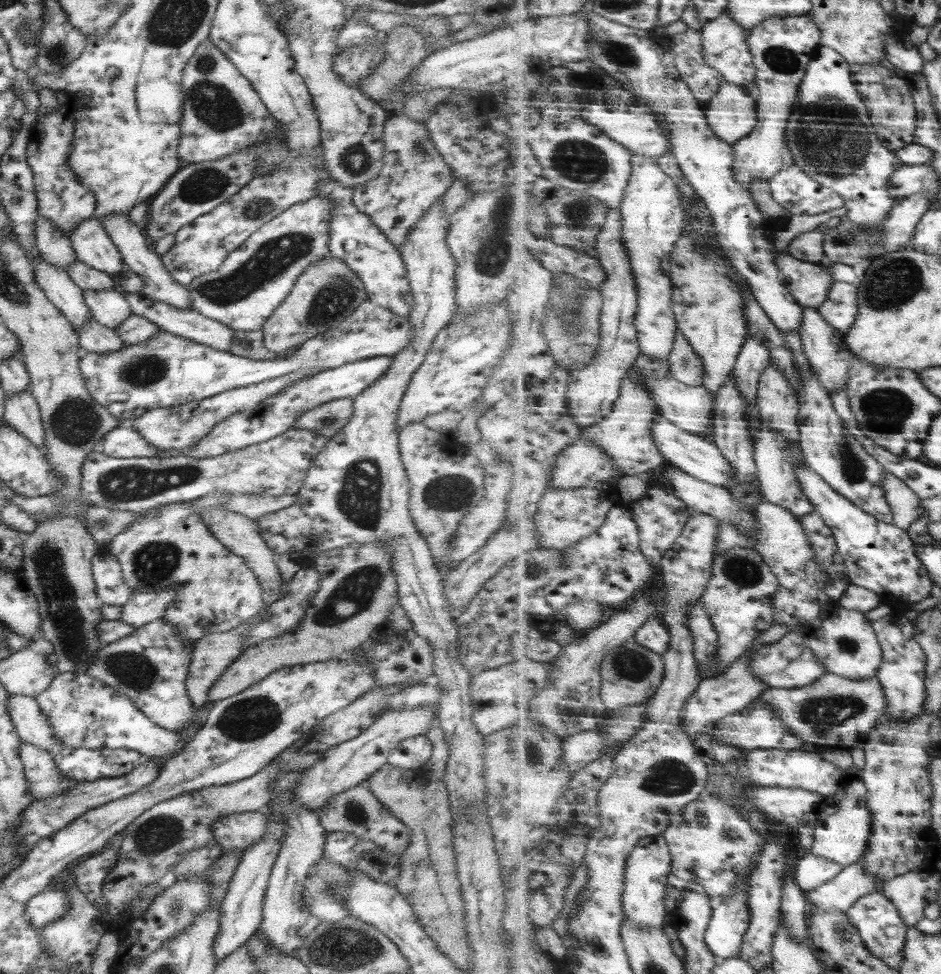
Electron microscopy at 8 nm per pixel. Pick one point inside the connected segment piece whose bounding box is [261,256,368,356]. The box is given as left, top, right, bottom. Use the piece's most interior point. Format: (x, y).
(327, 292)

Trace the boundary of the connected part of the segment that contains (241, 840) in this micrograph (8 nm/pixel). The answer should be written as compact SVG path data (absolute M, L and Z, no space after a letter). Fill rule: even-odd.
M264 811L240 812L218 817L212 825L213 838L228 850L246 850L268 833Z

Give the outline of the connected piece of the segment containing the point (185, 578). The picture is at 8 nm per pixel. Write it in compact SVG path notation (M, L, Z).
M184 501L164 504L145 516L135 518L124 532L106 544L105 549L119 560L124 580L134 592L150 592L166 587L177 594L163 619L177 628L179 637L191 648L191 652L195 642L206 634L232 630L265 608L265 591L247 560L243 556L232 556L232 552L214 538L202 515L191 510Z

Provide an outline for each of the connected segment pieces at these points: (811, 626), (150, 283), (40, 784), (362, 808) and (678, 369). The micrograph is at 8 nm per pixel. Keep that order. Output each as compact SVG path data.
M834 600L825 616L809 623L802 631L805 646L810 647L830 673L851 680L864 680L879 675L885 661L885 651L875 626L866 618L866 612L850 610Z
M116 213L104 215L101 224L113 241L113 244L119 249L126 270L138 274L142 278L142 281L144 281L144 286L140 292L142 295L165 302L174 308L181 308L182 310L191 308L191 298L187 287L176 284L172 280L172 276L162 266L160 256L153 250L150 241L144 233L143 227L132 222L129 215Z
M20 741L19 754L26 780L31 785L30 793L33 800L54 798L80 783L67 779L56 768L53 755L48 751Z
M364 781L344 792L333 795L330 799L330 822L322 822L327 832L348 832L358 838L371 840L385 851L394 853L398 858L408 848L410 829L395 818L369 789Z
M681 330L677 332L675 348L669 361L673 378L690 386L703 384L705 366L702 357L696 353L696 349Z

